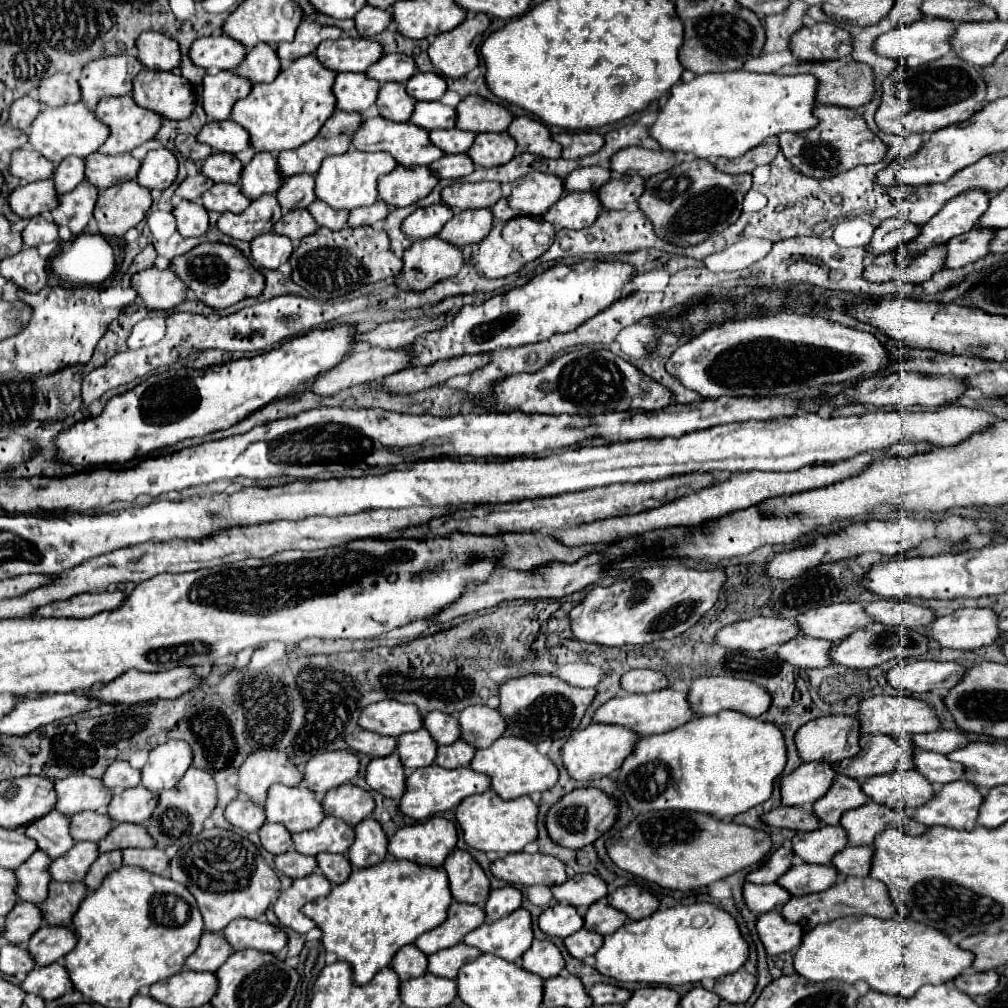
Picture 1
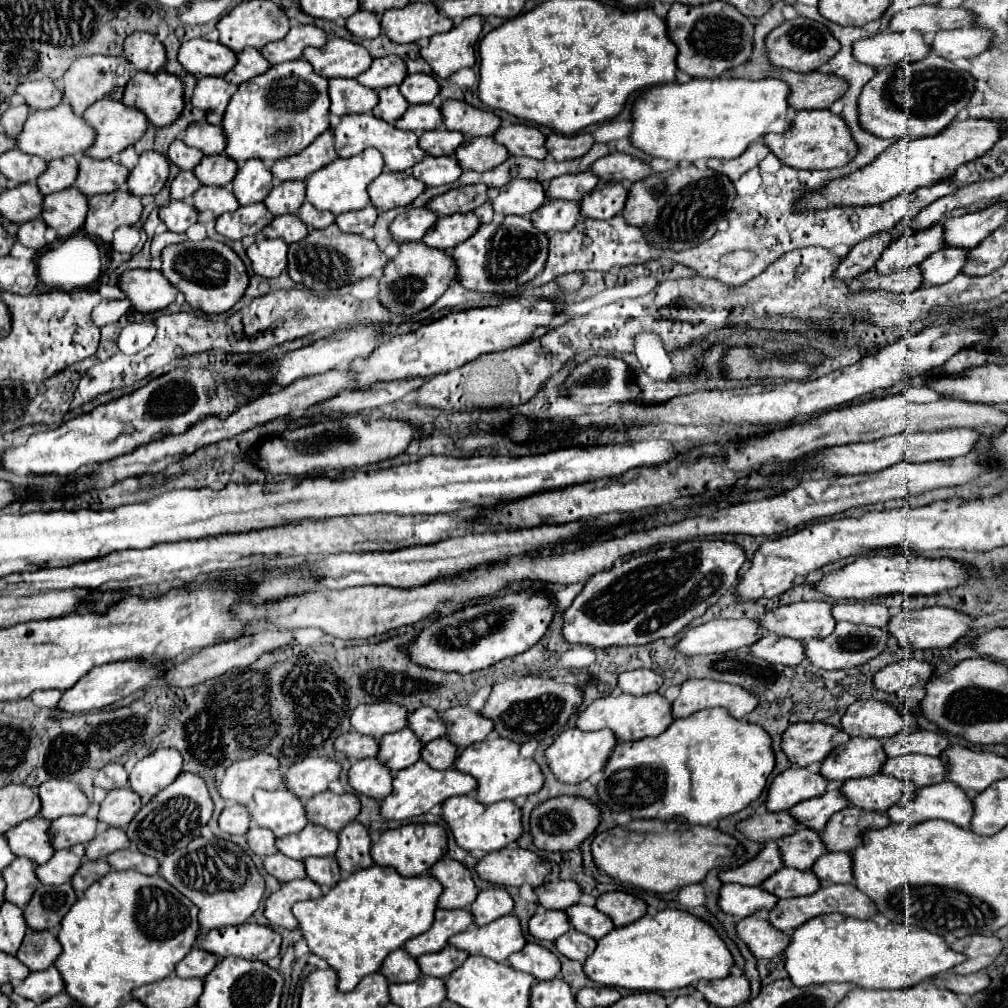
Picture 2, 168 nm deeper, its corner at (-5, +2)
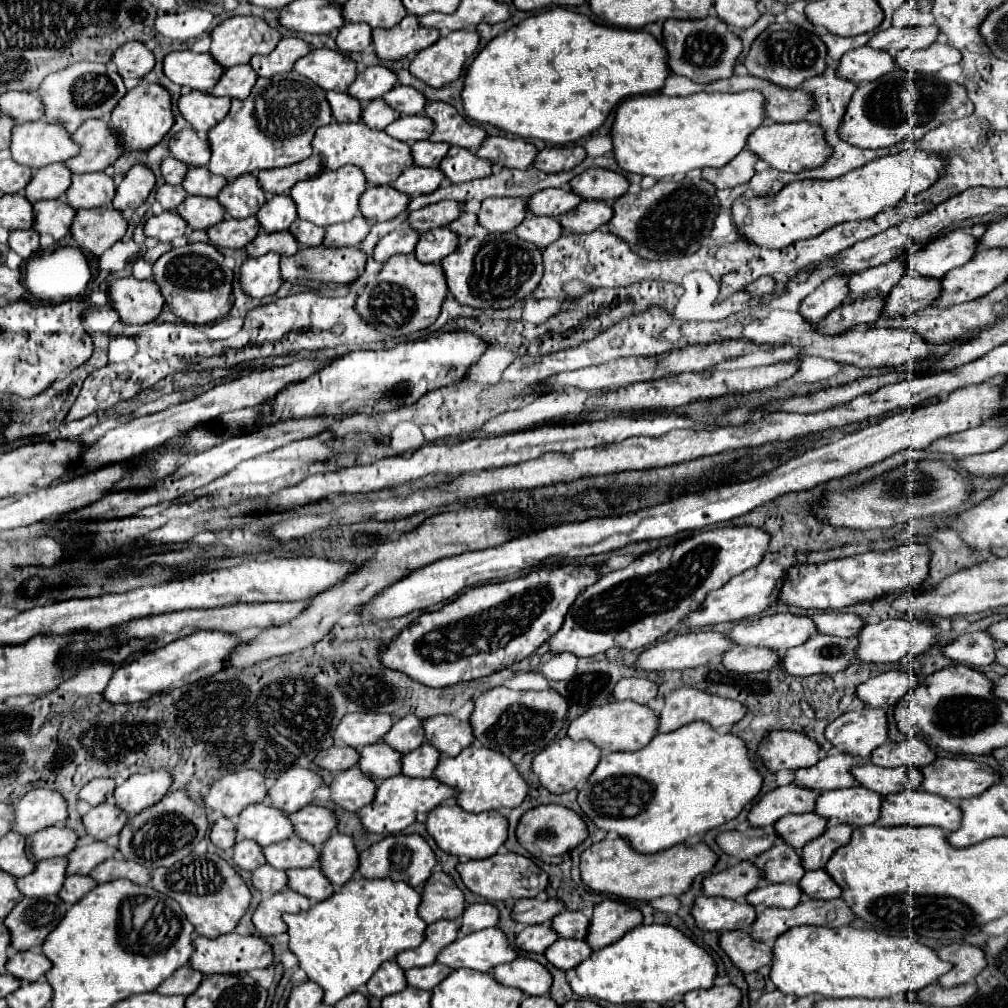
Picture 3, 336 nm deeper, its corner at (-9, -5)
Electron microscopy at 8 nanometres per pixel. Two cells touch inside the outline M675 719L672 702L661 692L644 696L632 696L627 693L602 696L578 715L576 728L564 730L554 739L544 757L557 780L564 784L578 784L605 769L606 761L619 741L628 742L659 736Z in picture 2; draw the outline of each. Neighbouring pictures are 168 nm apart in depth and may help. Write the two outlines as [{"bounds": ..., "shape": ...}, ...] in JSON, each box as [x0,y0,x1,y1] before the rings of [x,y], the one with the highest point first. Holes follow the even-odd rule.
[{"bounds":[576,692,676,742],"shape":[[[661,692],[644,696],[632,696],[621,693],[619,696],[602,696],[591,703],[576,720],[576,727],[583,731],[595,731],[608,728],[622,742],[641,738],[656,737],[662,734],[676,718],[673,717],[672,702]]]},{"bounds":[545,728,618,784],"shape":[[[580,728],[564,730],[554,739],[553,744],[545,751],[545,758],[549,768],[553,771],[555,778],[564,784],[578,784],[587,781],[591,775],[605,769],[606,761],[613,753],[613,748],[618,744],[617,735],[614,735],[608,728],[583,731]]]}]

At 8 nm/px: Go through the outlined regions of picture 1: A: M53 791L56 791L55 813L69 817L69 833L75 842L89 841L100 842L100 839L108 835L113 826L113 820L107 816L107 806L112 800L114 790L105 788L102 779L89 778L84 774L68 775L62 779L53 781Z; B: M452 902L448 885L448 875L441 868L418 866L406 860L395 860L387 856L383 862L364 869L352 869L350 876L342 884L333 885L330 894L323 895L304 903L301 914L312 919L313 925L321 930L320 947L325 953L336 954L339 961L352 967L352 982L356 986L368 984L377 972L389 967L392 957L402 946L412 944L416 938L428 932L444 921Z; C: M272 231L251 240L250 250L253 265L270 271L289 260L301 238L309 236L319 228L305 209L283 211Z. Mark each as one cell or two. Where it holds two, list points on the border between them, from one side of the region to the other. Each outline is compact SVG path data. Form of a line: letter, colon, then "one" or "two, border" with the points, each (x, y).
A: two, border (105, 814), (84, 810), (74, 813), (69, 817)
B: one
C: two, border (271, 232), (287, 236), (294, 243)

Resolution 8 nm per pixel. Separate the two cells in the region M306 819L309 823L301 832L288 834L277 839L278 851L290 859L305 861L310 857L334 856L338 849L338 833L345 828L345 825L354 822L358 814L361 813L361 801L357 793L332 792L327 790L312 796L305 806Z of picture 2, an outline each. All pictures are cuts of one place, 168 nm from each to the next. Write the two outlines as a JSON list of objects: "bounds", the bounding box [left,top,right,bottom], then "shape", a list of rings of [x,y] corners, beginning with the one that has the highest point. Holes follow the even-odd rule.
[{"bounds":[305,789,361,833],"shape":[[[328,789],[317,796],[312,796],[306,803],[305,811],[306,819],[309,819],[310,824],[321,825],[321,827],[339,833],[345,825],[354,822],[361,813],[361,801],[357,793],[341,792],[338,794]]]},{"bounds":[276,823,338,861],"shape":[[[308,823],[301,832],[277,839],[276,845],[278,851],[290,859],[305,861],[310,857],[329,857],[337,852],[338,833]]]}]

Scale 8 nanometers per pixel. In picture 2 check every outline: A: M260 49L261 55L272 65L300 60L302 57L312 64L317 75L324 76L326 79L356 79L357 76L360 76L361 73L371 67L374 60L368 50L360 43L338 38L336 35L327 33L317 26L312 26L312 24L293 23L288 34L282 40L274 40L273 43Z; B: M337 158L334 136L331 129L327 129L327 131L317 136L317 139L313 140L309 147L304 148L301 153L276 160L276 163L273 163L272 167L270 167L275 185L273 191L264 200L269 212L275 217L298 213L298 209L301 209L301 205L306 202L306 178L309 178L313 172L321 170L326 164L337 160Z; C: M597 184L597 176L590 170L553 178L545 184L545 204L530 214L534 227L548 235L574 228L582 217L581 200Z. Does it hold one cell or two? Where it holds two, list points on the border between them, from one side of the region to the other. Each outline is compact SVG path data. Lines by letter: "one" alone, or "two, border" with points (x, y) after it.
A: two, border (331, 34), (321, 47), (308, 46), (302, 52), (302, 56)
B: two, border (305, 180), (297, 179), (275, 182)
C: two, border (546, 201), (549, 199), (571, 199), (579, 202)

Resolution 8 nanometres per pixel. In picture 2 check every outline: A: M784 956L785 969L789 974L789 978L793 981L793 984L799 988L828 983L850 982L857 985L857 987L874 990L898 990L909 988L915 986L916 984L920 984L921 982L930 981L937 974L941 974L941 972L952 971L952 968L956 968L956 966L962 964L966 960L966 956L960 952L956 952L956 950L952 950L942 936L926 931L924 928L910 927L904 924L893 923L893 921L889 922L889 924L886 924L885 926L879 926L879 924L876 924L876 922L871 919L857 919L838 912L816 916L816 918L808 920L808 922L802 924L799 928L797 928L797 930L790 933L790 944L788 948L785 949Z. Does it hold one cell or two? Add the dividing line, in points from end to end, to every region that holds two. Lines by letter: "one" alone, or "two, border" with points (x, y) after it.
A: one

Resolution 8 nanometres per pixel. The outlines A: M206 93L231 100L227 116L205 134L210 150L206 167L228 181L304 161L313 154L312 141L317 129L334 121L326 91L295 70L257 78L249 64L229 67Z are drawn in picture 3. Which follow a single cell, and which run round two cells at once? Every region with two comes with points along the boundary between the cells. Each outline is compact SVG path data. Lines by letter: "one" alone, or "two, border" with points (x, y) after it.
A: two, border (258, 78), (244, 98), (233, 98), (231, 100)

